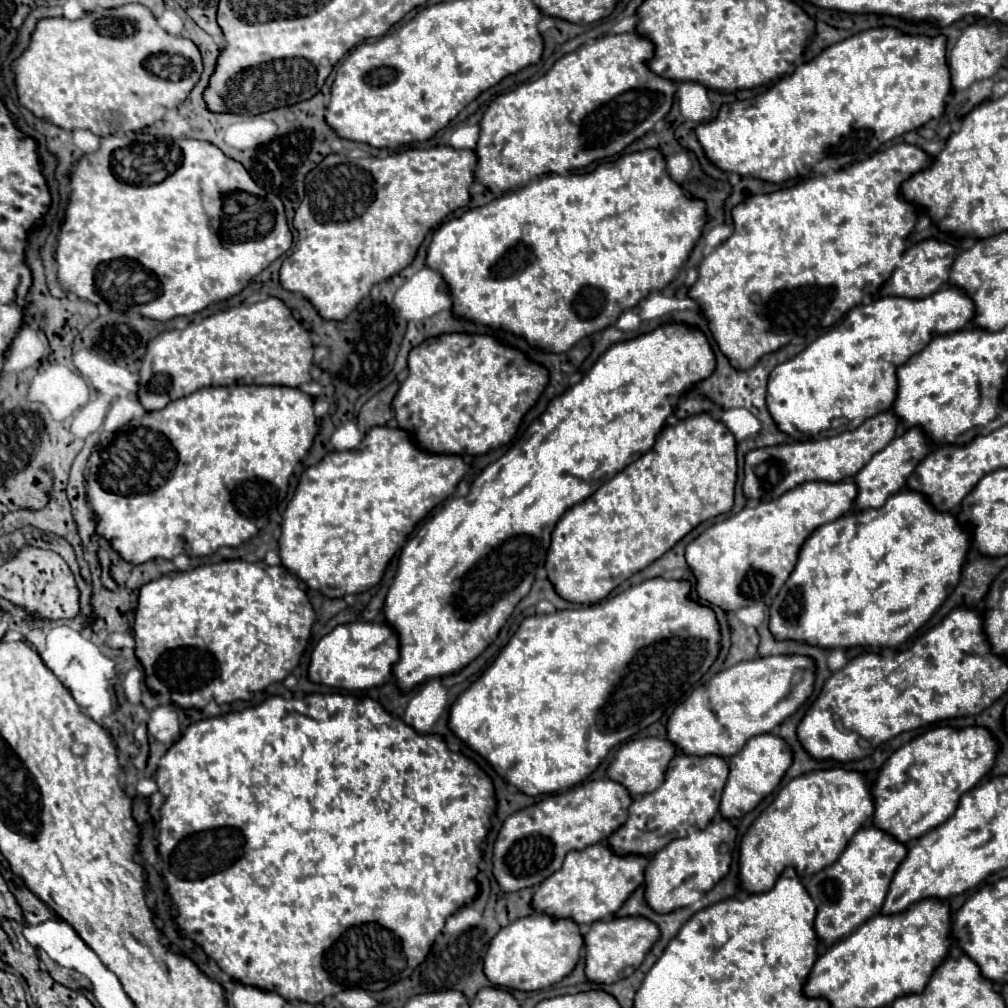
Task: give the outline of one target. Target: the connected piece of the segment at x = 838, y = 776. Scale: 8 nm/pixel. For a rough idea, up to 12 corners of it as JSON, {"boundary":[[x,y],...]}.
{"boundary":[[810,771],[748,827],[740,889],[834,863],[870,819],[862,773]]}

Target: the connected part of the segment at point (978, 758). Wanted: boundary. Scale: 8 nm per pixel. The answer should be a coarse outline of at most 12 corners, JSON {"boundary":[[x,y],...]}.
{"boundary":[[938,727],[886,759],[872,825],[904,845],[988,775],[984,727]]}

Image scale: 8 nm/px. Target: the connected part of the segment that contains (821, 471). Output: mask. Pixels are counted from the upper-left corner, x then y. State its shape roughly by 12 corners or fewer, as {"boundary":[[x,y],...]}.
{"boundary":[[886,411],[834,437],[752,449],[744,497],[850,481],[896,437]]}

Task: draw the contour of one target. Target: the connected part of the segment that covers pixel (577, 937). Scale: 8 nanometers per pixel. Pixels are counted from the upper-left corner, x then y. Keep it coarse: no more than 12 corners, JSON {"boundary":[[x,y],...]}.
{"boundary":[[532,913],[484,955],[494,987],[540,991],[576,965],[572,919]]}

